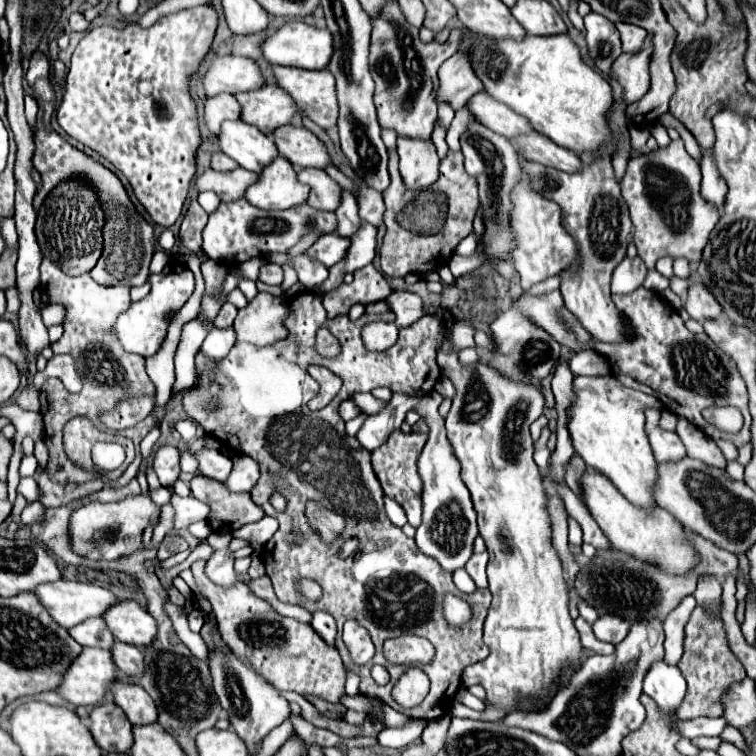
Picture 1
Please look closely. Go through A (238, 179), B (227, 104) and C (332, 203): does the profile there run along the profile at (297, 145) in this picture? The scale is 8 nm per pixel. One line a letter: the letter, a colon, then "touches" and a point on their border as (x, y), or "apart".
A: apart
B: apart
C: touches (311, 167)

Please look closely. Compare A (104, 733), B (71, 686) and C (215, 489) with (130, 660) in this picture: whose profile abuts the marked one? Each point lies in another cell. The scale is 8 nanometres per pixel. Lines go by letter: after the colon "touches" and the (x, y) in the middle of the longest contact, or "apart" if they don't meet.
A: apart
B: touches (114, 661)
C: apart

